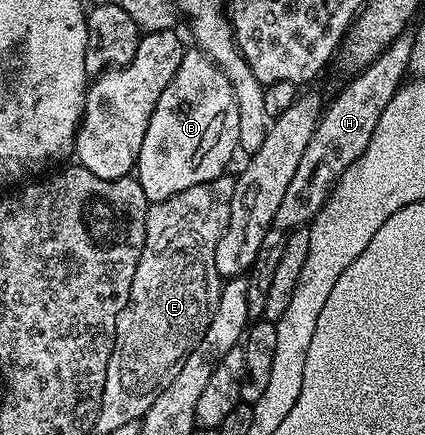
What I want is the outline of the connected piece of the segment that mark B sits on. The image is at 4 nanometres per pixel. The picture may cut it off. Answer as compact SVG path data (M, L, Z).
M189 48L182 63L178 63L174 79L170 79L170 87L162 91L162 99L158 99L154 115L150 115L150 123L146 127L146 135L142 139L142 147L136 160L134 176L140 182L149 203L165 201L186 191L186 187L198 187L198 183L225 176L227 169L224 168L237 153L238 103L236 96L232 94L230 79L226 79L224 72L199 49Z

